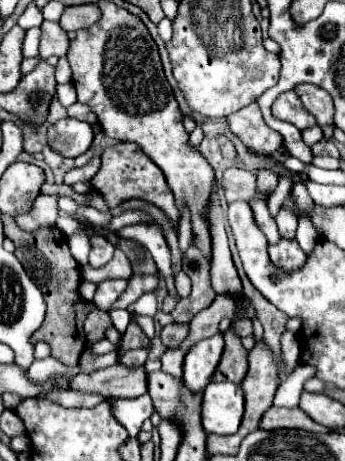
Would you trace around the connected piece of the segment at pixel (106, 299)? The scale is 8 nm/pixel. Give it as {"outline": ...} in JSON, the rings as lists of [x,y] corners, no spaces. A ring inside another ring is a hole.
{"outline":[[[111,279],[111,281],[101,281],[97,285],[97,291],[95,291],[95,305],[99,305],[101,309],[109,309],[111,303],[125,291],[127,287],[127,281],[125,279]]]}

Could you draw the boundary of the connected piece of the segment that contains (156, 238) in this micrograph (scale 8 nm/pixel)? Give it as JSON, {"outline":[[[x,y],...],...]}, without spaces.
{"outline":[[[127,225],[123,229],[117,231],[117,235],[121,235],[123,239],[133,239],[137,243],[141,243],[143,247],[149,249],[149,253],[153,255],[159,273],[163,275],[169,293],[173,293],[173,297],[179,297],[173,285],[173,271],[171,271],[171,253],[169,247],[165,243],[165,237],[161,233],[161,229],[157,225]]]}

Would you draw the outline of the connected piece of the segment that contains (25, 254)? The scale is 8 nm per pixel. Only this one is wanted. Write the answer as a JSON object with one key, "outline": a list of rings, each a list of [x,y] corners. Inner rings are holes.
{"outline":[[[3,215],[3,233],[5,237],[9,237],[15,245],[15,257],[21,261],[21,265],[25,267],[27,275],[35,281],[35,285],[41,289],[45,301],[47,301],[47,313],[45,313],[45,321],[41,323],[41,327],[33,333],[31,337],[31,343],[37,343],[37,341],[47,341],[51,345],[51,355],[55,359],[61,359],[63,363],[67,365],[77,365],[79,361],[79,355],[81,351],[85,349],[85,341],[83,341],[83,335],[81,331],[77,331],[77,325],[75,325],[75,305],[79,305],[83,311],[89,311],[93,309],[93,303],[85,303],[79,293],[77,293],[77,287],[79,287],[79,263],[73,261],[73,255],[69,253],[69,245],[67,245],[67,237],[57,229],[57,227],[41,227],[37,231],[23,231],[17,223],[15,223],[15,217],[5,217]]]}

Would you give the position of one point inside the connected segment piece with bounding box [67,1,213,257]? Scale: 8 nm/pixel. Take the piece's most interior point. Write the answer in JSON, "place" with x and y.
{"place":[117,71]}

